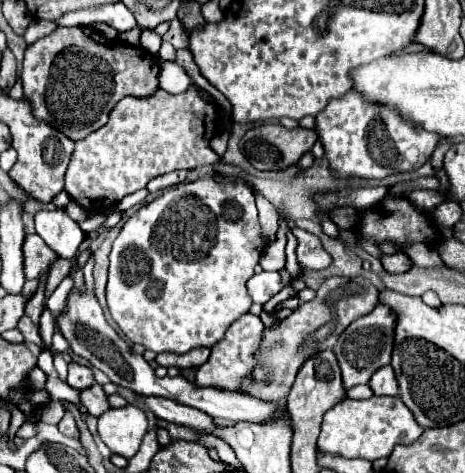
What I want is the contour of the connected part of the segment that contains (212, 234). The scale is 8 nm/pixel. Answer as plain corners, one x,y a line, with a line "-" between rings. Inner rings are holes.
198,179
198,181
192,181
192,183
178,183
170,189
166,189
160,197
142,205
122,225
122,229
120,229
114,245
112,245
112,251
110,251
110,271
108,271
108,287
106,287
106,299
108,299
110,315
132,343
140,343
154,353
184,355
184,353
188,353
190,349
196,349
196,347
212,347
224,337
226,329
250,309
252,299
246,291
246,281
254,275
254,267
258,265
258,259
260,259
260,253
262,253
264,247
266,245
262,241
262,235
260,235
258,209
256,209
254,195
252,195
250,187
246,187
242,183
220,183
216,179

